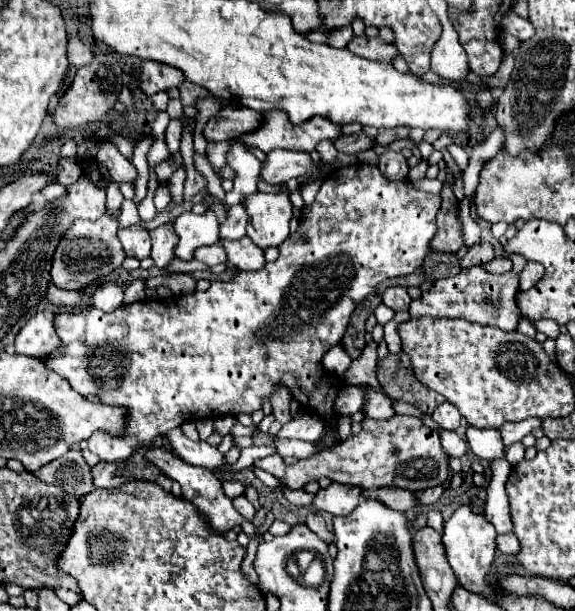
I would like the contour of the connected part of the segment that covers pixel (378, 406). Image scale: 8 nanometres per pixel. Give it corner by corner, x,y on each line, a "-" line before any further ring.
367,387
363,409
365,409
365,415
373,417
373,419
389,419
395,415
395,411
391,407
391,399
387,395
373,391
371,387

